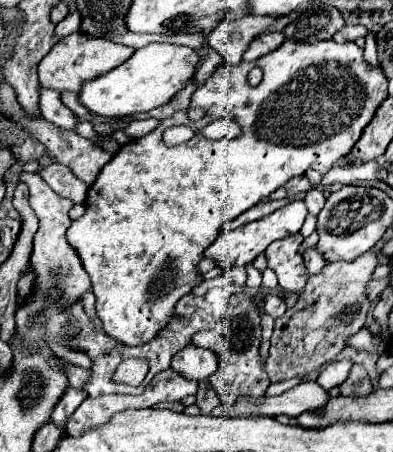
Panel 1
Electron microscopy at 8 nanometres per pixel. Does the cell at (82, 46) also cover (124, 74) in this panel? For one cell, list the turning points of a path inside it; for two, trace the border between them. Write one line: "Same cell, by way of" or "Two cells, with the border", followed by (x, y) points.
Two cells, with the border (77, 94), (79, 94), (85, 81), (94, 79), (115, 67), (119, 67), (119, 65), (122, 65), (135, 53), (136, 48)

